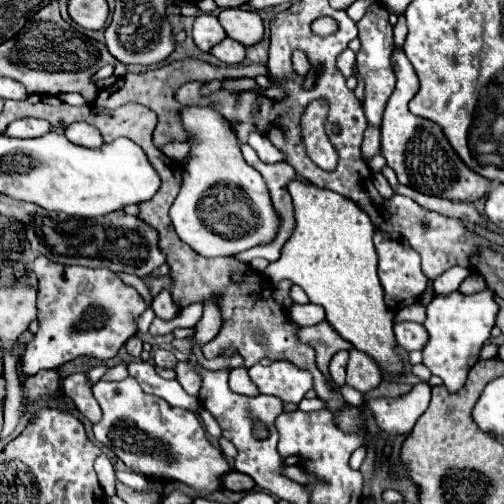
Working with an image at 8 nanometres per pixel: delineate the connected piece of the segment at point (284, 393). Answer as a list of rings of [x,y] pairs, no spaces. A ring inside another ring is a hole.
[[[273,361],[271,365],[253,365],[249,369],[253,383],[265,395],[275,395],[281,401],[299,403],[313,387],[313,377],[307,369],[291,365],[291,361]]]

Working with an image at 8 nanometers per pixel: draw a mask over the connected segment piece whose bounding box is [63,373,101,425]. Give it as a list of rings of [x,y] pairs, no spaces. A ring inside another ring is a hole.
[[[75,373],[65,377],[63,391],[67,397],[71,397],[77,405],[77,409],[95,425],[101,419],[101,409],[95,397],[91,395],[93,383],[87,379],[87,373]]]

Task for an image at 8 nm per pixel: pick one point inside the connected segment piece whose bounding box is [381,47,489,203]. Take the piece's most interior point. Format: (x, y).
(416, 149)

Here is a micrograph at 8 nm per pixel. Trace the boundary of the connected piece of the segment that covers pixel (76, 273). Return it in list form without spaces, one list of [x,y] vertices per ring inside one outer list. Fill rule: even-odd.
[[[43,255],[33,261],[33,271],[39,281],[39,331],[27,343],[23,353],[25,375],[35,375],[41,369],[57,369],[81,355],[111,359],[117,355],[119,347],[135,335],[137,317],[147,305],[141,295],[125,285],[113,271],[63,267]]]

